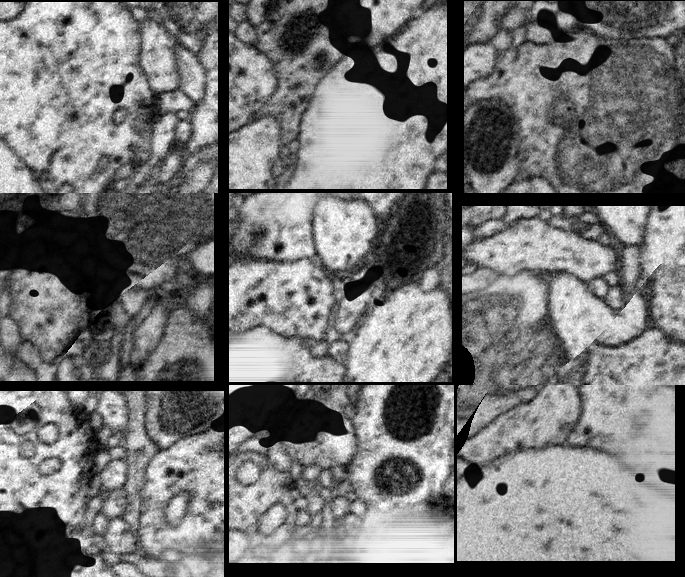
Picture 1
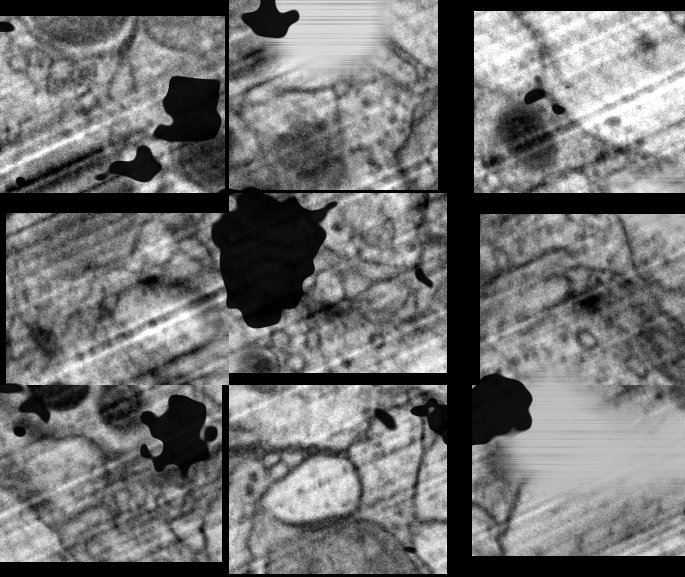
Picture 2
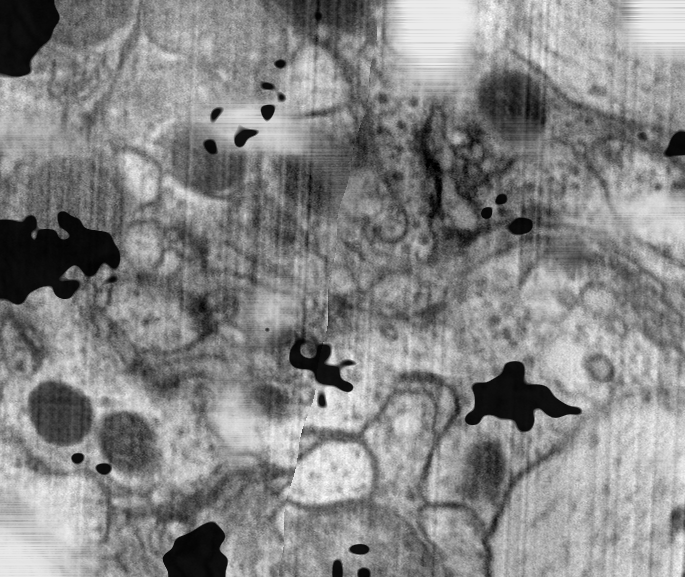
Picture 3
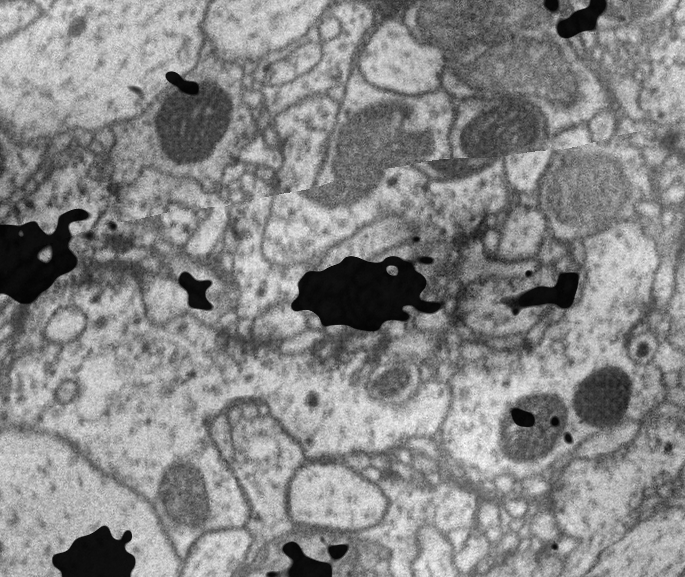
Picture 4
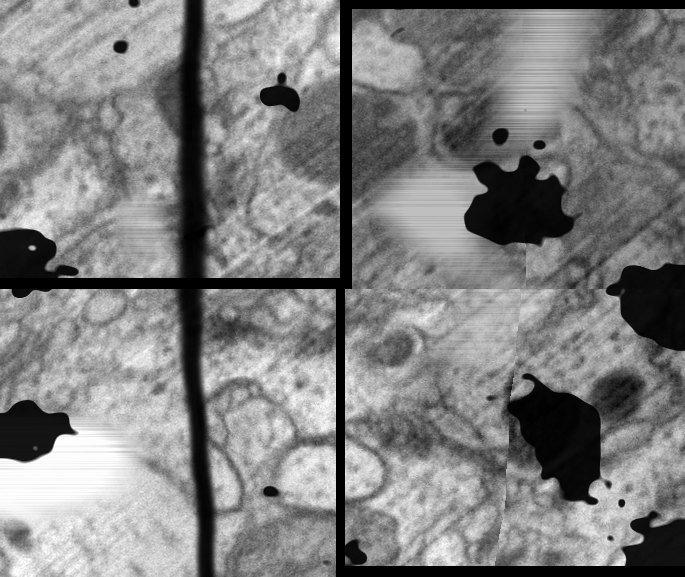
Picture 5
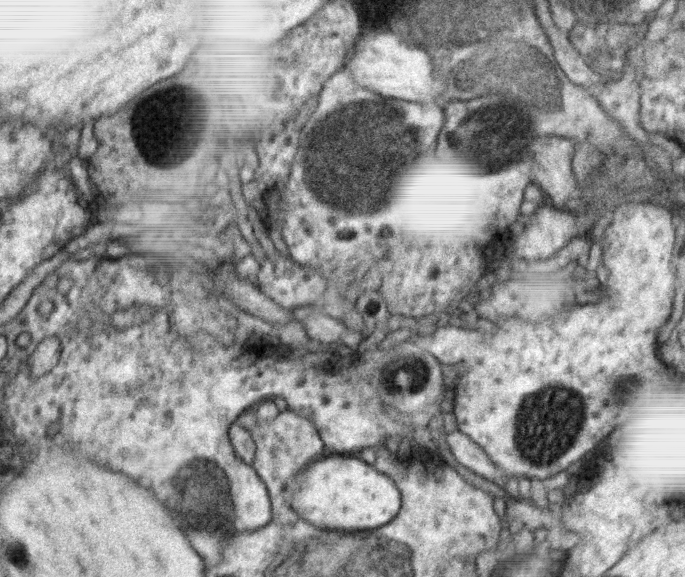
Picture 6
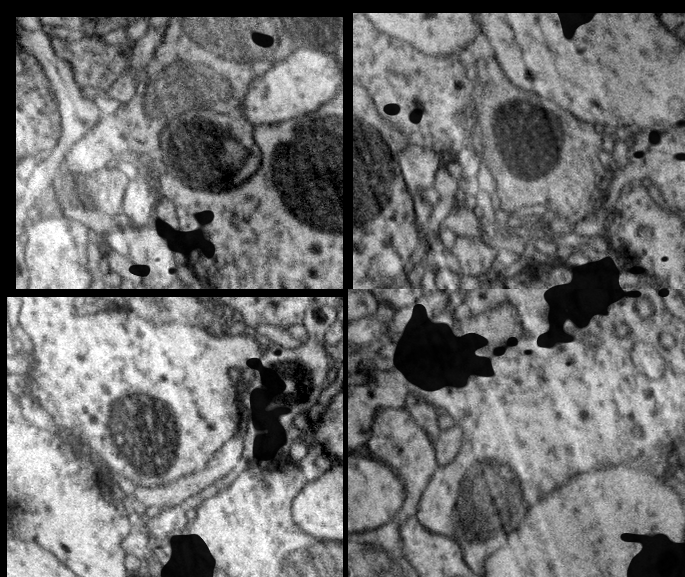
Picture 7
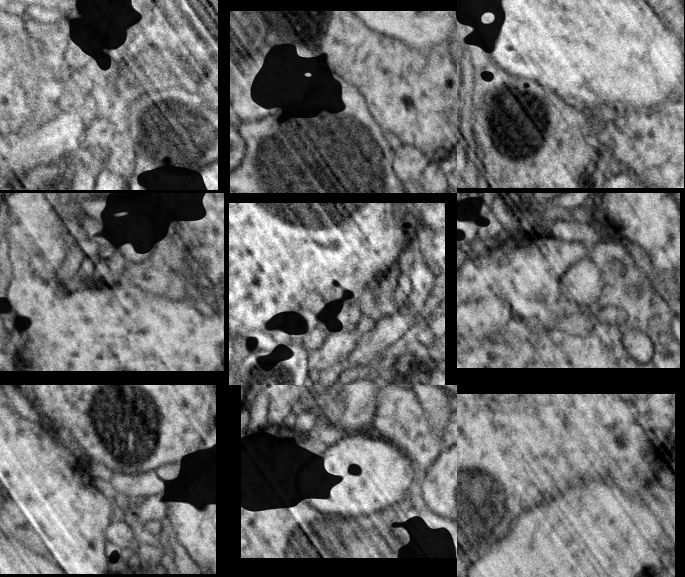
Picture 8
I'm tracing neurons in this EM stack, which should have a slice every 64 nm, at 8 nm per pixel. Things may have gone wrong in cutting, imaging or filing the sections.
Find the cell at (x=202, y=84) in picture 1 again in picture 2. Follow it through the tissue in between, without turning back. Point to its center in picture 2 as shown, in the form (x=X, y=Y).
(x=538, y=269)

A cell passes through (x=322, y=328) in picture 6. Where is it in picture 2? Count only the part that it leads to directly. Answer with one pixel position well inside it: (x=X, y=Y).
(x=387, y=295)

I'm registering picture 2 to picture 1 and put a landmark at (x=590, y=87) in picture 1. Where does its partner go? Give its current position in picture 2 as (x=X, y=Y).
(x=184, y=49)

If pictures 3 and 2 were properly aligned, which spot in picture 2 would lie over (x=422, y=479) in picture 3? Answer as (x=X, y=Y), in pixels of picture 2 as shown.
(x=409, y=495)

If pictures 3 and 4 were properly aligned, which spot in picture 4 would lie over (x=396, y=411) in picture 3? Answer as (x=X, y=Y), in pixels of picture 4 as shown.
(x=271, y=435)

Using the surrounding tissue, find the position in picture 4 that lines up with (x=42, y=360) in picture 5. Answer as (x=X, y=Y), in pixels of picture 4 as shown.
(x=10, y=379)

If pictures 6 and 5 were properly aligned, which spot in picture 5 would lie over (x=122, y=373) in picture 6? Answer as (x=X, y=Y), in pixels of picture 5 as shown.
(x=140, y=358)

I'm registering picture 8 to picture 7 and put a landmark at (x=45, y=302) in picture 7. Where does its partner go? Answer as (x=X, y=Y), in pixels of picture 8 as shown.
(x=33, y=280)

